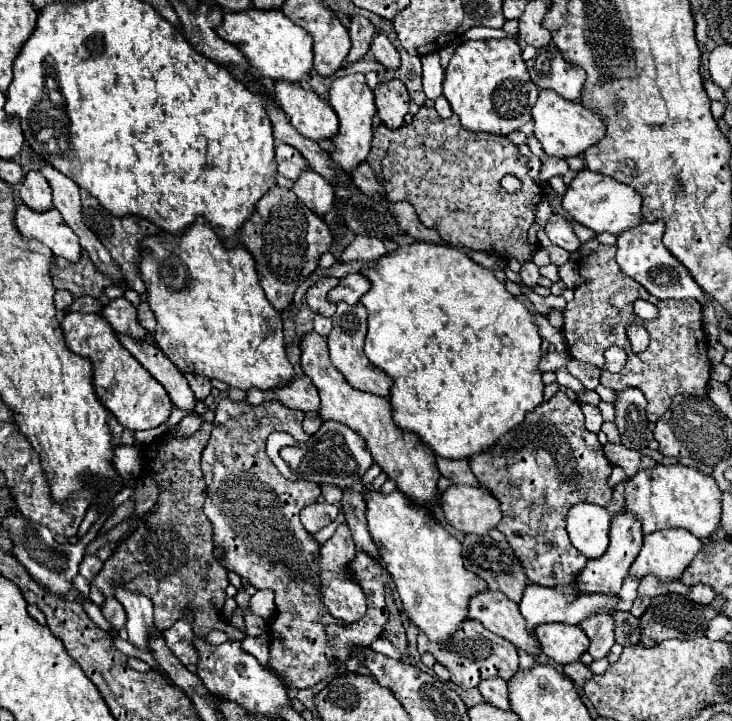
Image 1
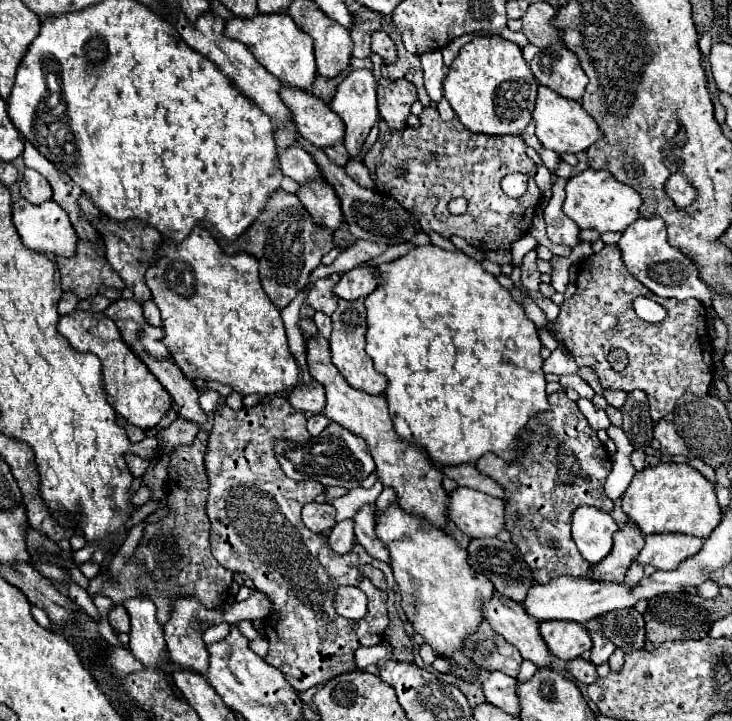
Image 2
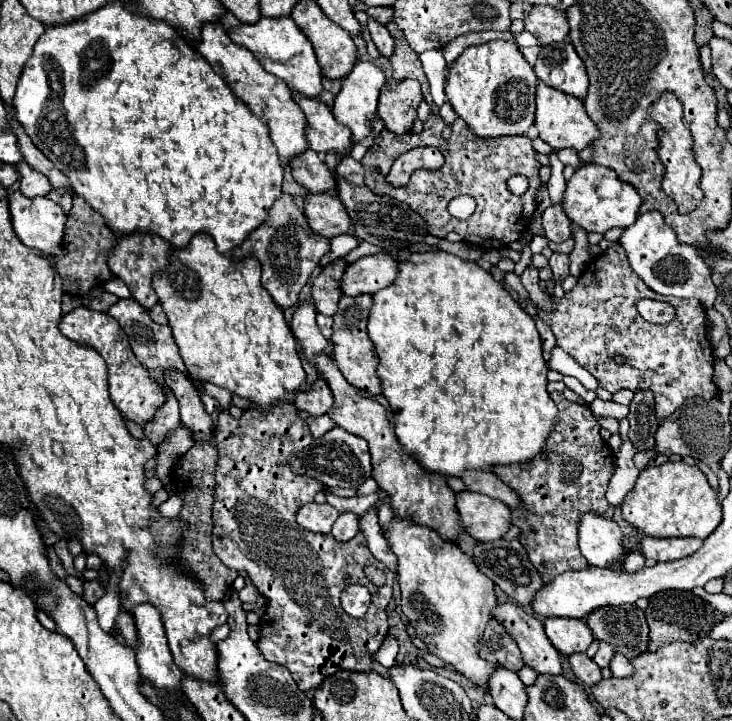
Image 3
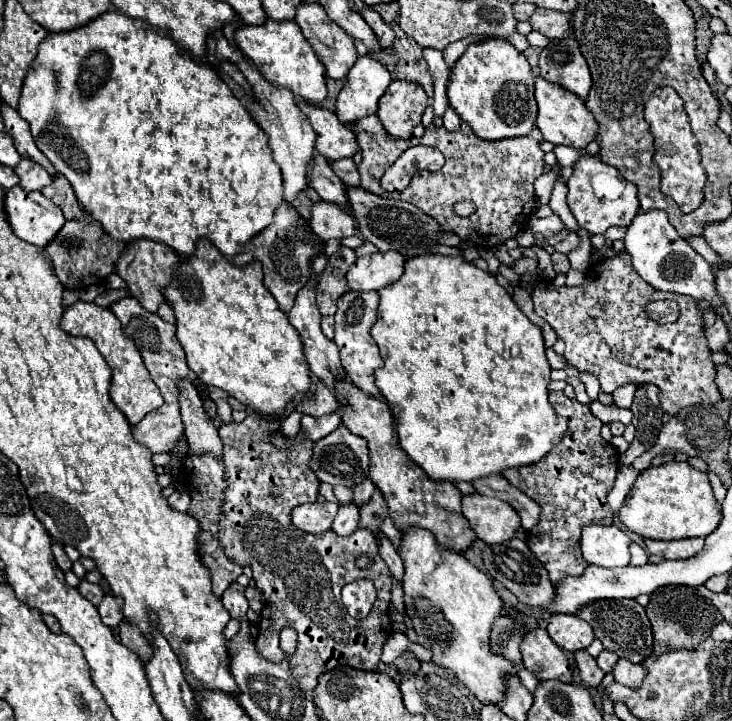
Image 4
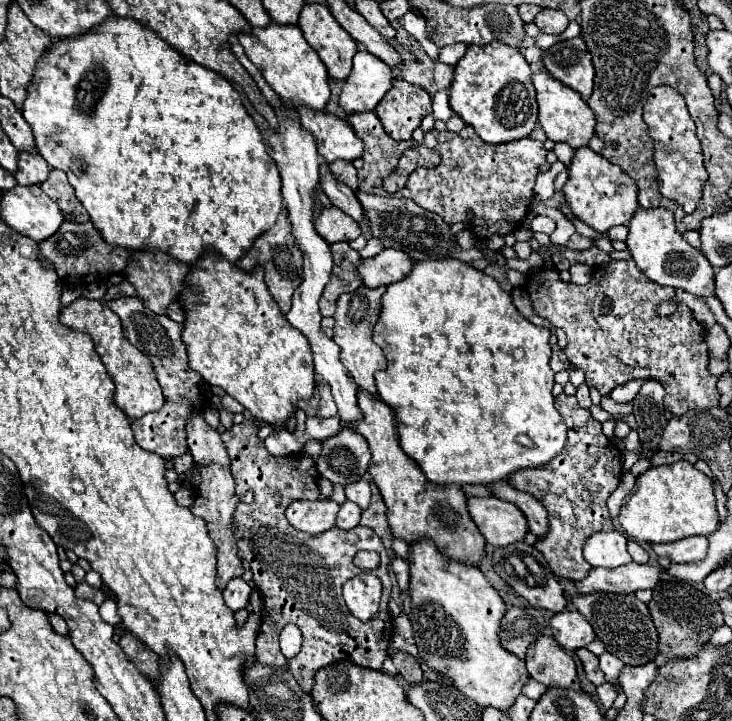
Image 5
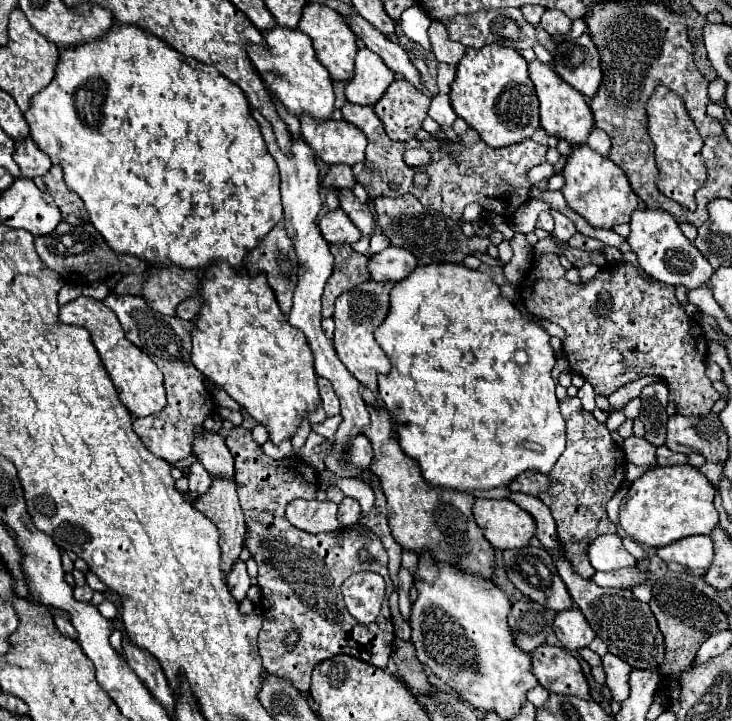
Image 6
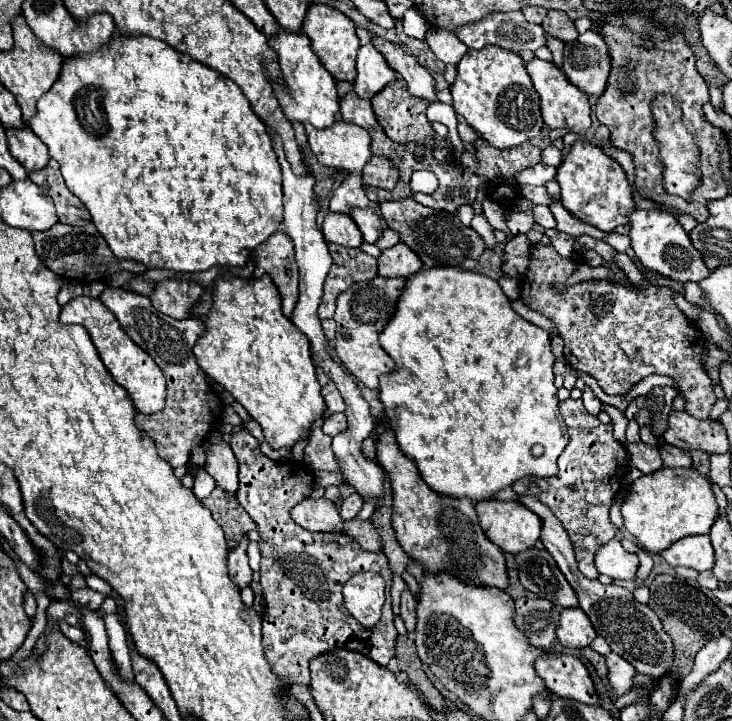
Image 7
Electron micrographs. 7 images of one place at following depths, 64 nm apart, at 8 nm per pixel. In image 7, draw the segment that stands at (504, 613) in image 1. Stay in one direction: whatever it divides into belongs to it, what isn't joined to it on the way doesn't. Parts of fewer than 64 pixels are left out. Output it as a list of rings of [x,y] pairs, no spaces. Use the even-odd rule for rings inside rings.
[[[552,652],[550,656],[536,660],[536,672],[560,698],[572,698],[584,704],[600,704],[596,686],[586,666],[576,656]]]

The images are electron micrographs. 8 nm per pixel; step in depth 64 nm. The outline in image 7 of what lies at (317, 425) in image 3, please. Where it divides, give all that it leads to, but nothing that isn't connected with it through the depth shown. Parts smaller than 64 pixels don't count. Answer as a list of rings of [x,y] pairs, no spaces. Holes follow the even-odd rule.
[[[330,414],[326,420],[324,420],[324,426],[322,426],[322,432],[328,434],[328,436],[336,436],[340,432],[346,432],[346,416],[344,414]]]

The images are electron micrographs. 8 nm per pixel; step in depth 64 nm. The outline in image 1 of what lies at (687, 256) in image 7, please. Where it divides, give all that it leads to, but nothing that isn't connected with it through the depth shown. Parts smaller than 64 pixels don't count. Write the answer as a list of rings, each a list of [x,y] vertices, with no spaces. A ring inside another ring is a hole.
[[[656,220],[656,222],[642,222],[636,228],[630,228],[628,232],[618,236],[618,252],[616,252],[616,262],[620,266],[620,270],[634,278],[636,282],[640,282],[652,296],[666,300],[666,298],[674,298],[674,300],[682,300],[682,298],[694,298],[698,302],[708,302],[708,294],[702,292],[702,288],[696,284],[696,280],[692,280],[692,274],[688,272],[688,268],[684,268],[684,264],[680,264],[680,260],[672,258],[672,254],[666,250],[666,246],[662,244],[662,236],[664,236],[664,222]]]

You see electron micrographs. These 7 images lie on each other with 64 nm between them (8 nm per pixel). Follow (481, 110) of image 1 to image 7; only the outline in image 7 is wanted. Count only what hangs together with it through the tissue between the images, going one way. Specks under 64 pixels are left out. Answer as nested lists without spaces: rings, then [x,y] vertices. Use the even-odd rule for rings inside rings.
[[[486,46],[482,50],[468,50],[468,54],[458,62],[458,74],[454,84],[450,86],[452,92],[452,106],[456,114],[464,116],[464,120],[492,146],[496,148],[514,148],[520,146],[532,138],[536,138],[542,132],[542,116],[540,116],[540,98],[538,92],[534,90],[530,76],[526,72],[524,60],[500,46]]]

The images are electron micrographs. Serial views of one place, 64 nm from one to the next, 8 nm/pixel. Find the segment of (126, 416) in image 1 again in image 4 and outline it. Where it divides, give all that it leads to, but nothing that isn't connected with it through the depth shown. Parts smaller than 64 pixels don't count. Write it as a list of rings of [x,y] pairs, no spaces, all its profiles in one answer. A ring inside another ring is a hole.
[[[78,300],[64,310],[62,320],[60,320],[60,328],[66,330],[72,336],[86,336],[96,344],[98,352],[104,356],[106,364],[112,370],[110,396],[112,396],[114,404],[126,414],[130,424],[138,424],[148,412],[160,408],[160,404],[162,404],[160,390],[152,382],[150,372],[144,368],[144,362],[142,362],[142,356],[140,356],[138,348],[124,334],[122,326],[120,326],[120,320],[108,308],[100,308],[94,302]]]

